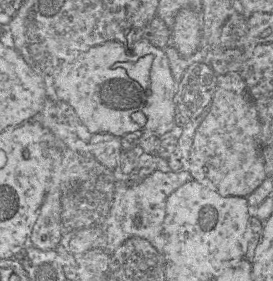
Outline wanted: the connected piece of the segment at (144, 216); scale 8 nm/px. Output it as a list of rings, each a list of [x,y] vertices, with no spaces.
[[[156,169],[149,176],[145,177],[141,183],[129,187],[121,180],[122,175],[125,174],[116,174],[114,198],[110,212],[103,222],[103,233],[94,242],[93,248],[100,248],[111,256],[127,239],[137,236],[149,241],[161,255],[161,251],[163,252],[163,223],[167,198],[177,188],[191,180],[192,176],[188,170],[170,171],[166,173]]]

